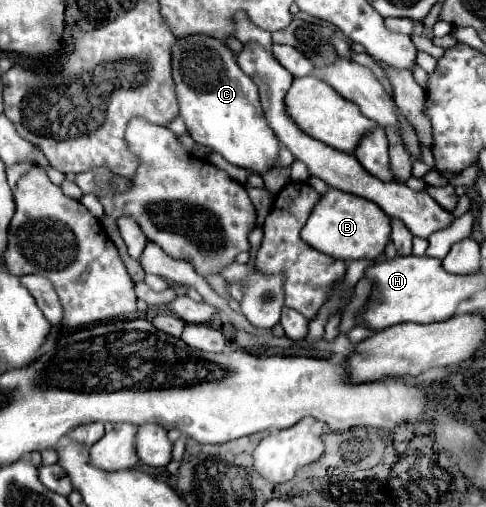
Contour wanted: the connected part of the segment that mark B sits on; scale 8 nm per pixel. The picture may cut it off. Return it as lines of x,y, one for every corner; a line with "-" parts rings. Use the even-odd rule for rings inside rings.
329,188
313,206
301,238
315,250
339,260
373,260
383,254
391,234
389,216
371,200

